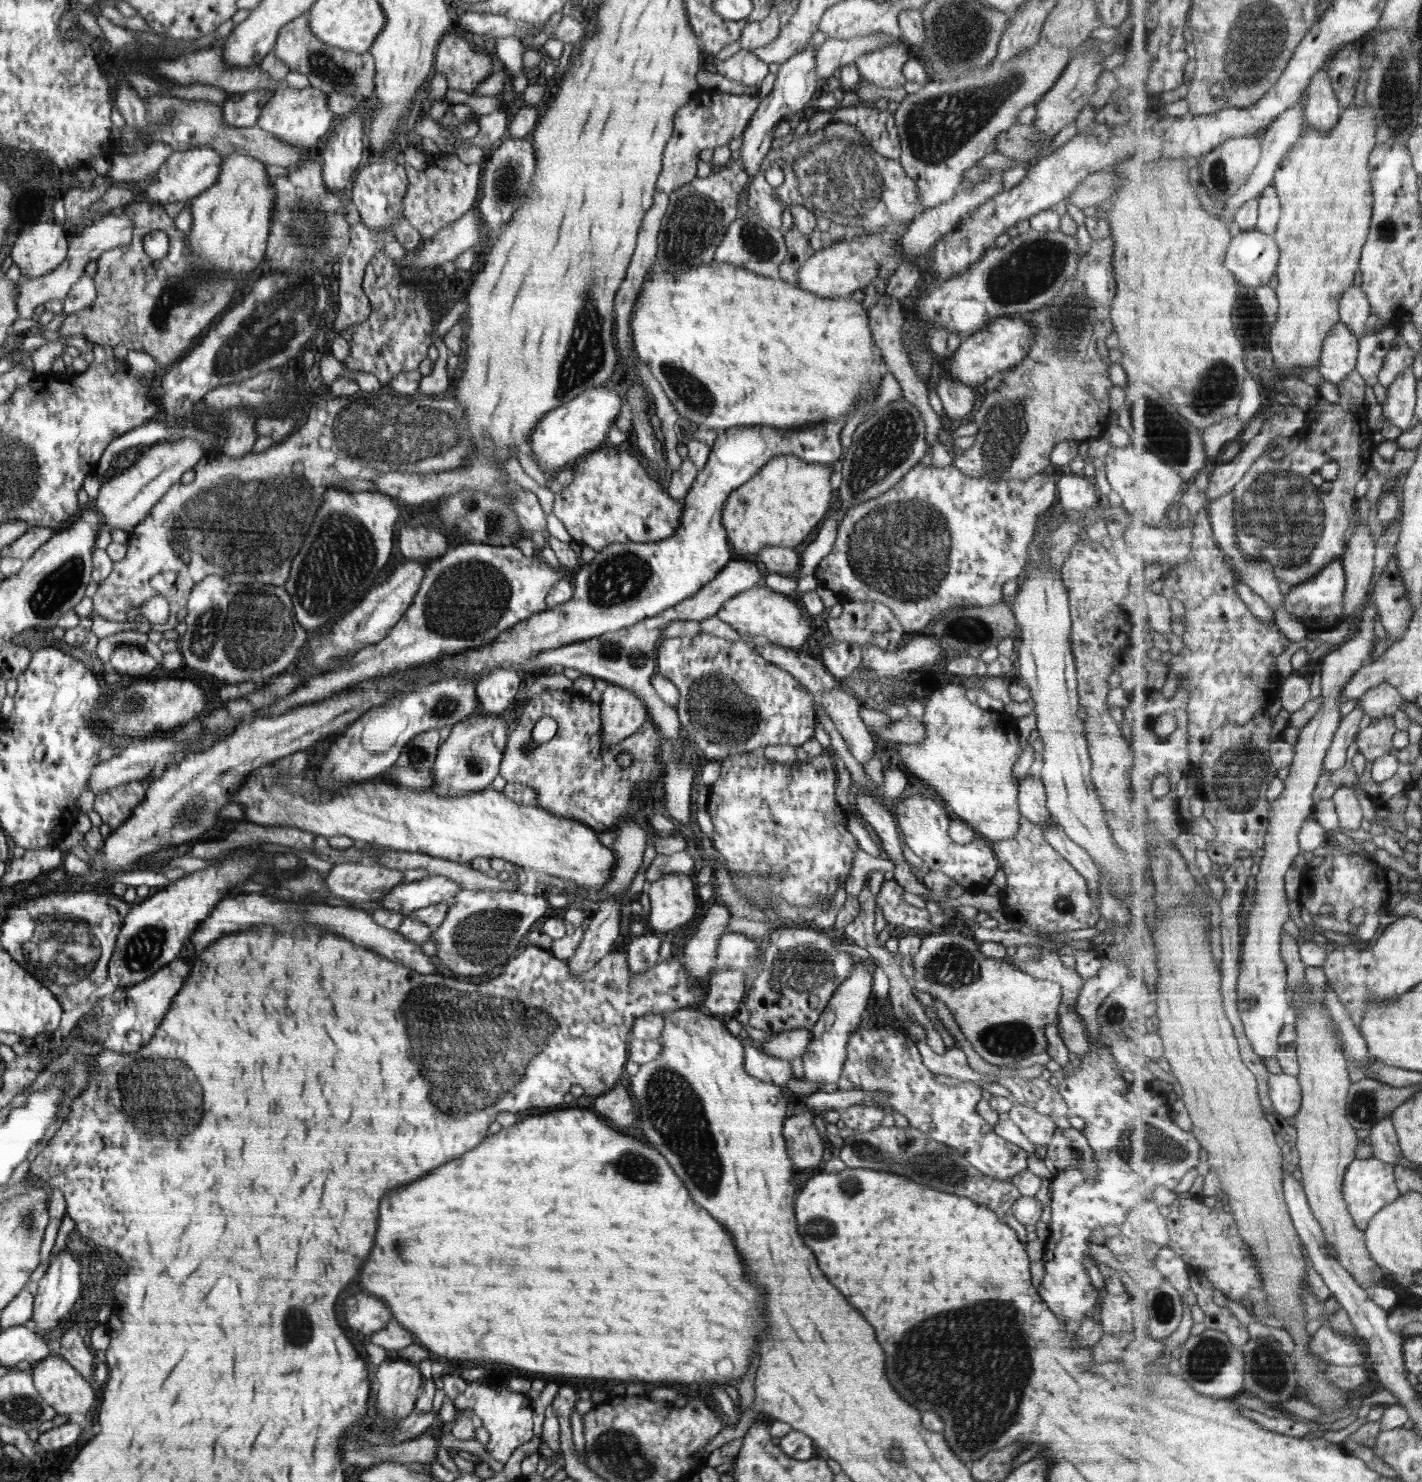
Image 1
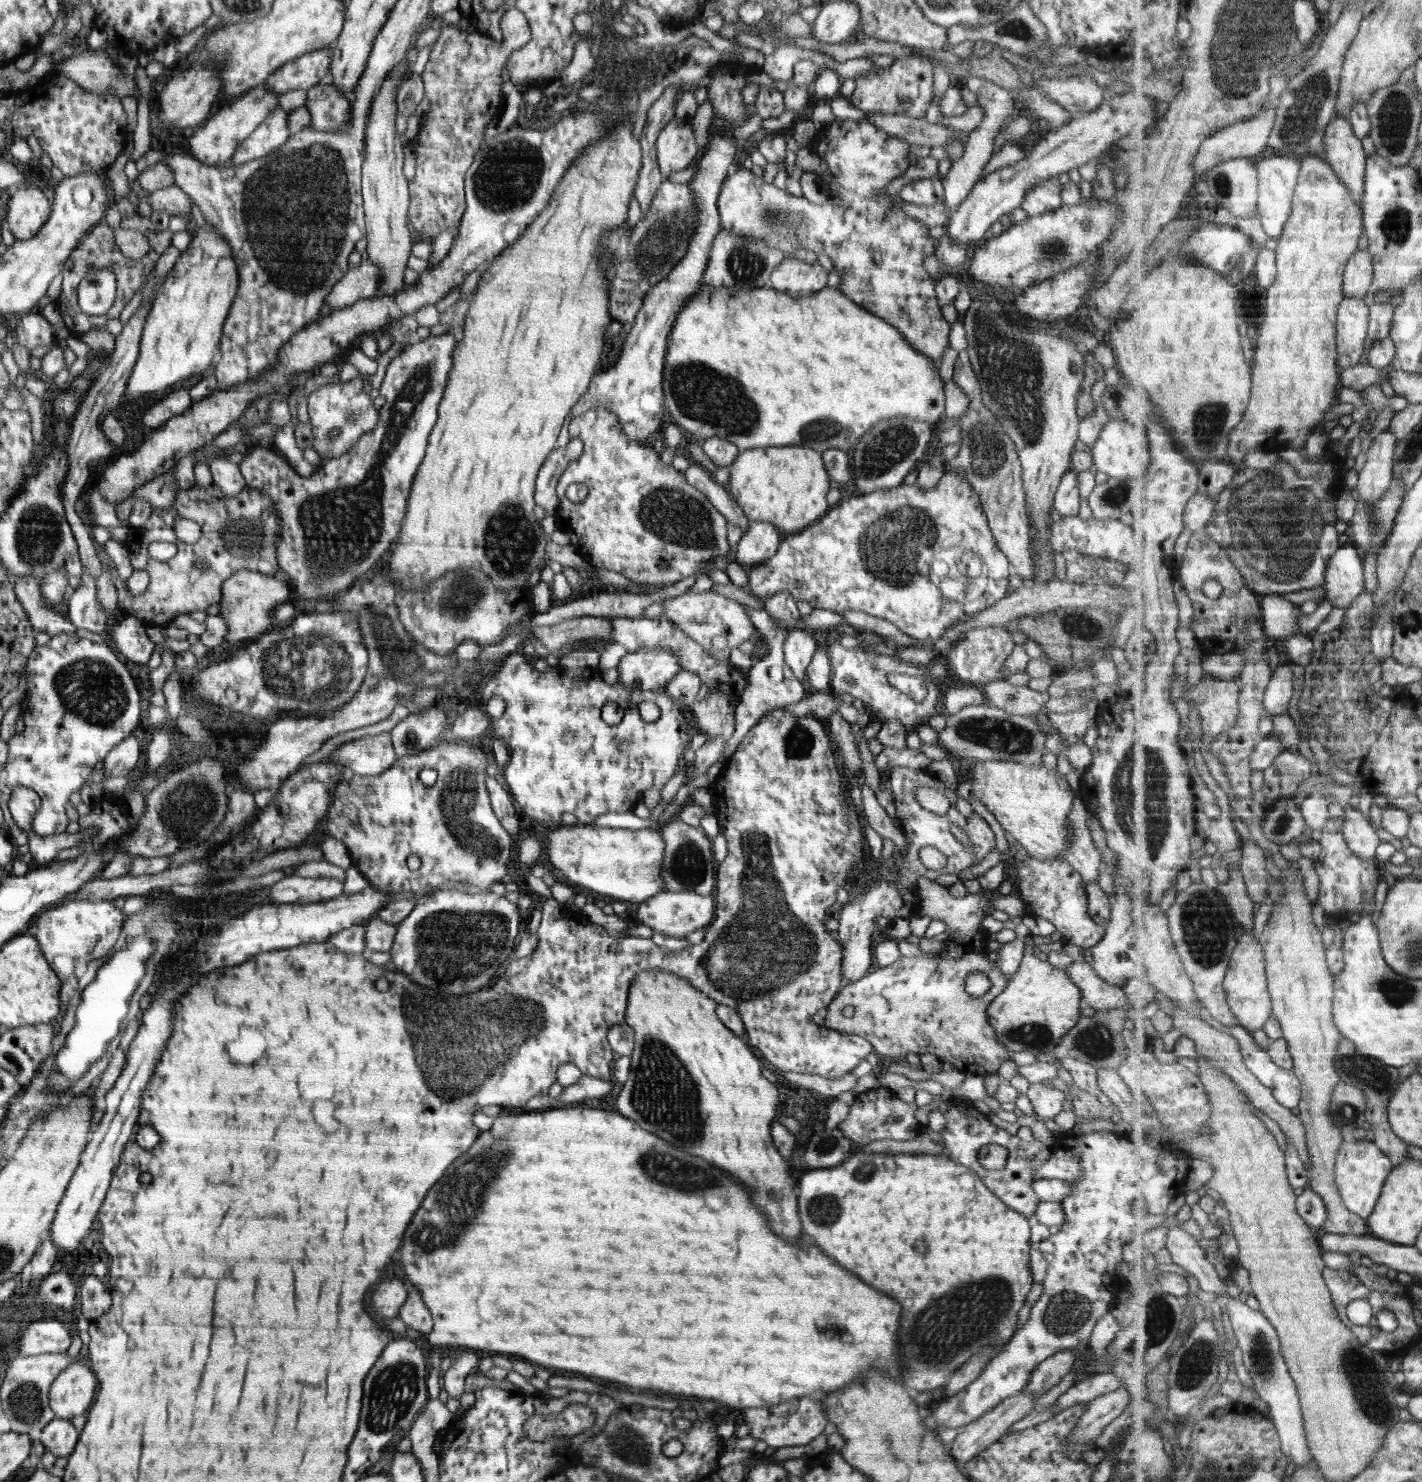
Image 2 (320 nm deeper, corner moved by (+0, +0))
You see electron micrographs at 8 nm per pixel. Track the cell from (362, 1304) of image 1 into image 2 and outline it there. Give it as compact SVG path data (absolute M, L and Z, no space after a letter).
M392 1278L388 1282L378 1284L376 1292L372 1294L374 1310L382 1316L396 1316L398 1308L402 1308L409 1292L406 1292L408 1284L404 1284L398 1278Z

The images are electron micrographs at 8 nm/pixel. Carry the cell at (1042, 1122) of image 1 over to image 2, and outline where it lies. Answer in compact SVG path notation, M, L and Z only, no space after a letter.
M1051 1082L1030 1083L1026 1092L1030 1102L1038 1115L1038 1120L1044 1122L1047 1118L1054 1118L1064 1104L1065 1088L1061 1084L1052 1087Z

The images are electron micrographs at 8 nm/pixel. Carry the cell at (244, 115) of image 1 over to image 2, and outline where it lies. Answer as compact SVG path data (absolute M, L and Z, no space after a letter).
M328 47L303 54L298 59L284 64L279 71L272 73L263 85L280 96L298 89L306 91L319 84L324 75L330 71L332 59L333 49Z

